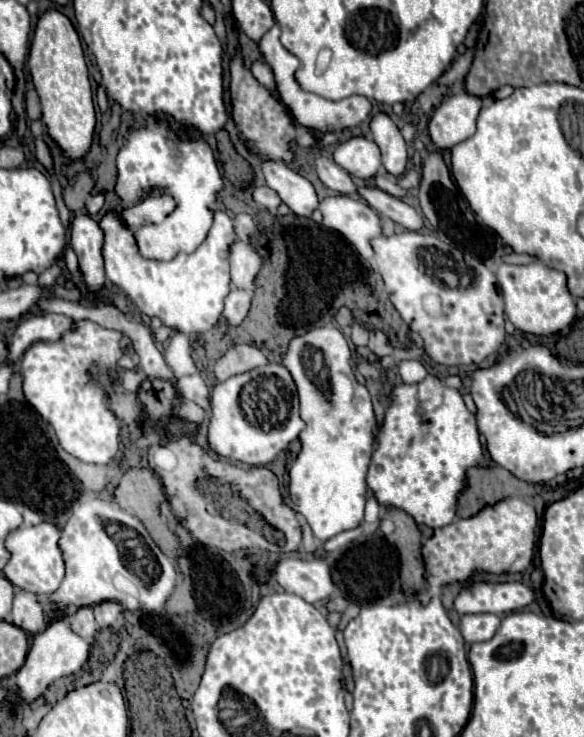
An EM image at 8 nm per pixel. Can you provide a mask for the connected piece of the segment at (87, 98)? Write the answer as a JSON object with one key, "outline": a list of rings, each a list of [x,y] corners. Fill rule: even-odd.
{"outline":[[[46,9],[38,17],[30,45],[28,67],[34,89],[38,91],[42,103],[42,119],[48,127],[50,137],[66,151],[68,157],[80,159],[92,143],[96,113],[80,37],[70,19],[62,15],[58,9]]]}

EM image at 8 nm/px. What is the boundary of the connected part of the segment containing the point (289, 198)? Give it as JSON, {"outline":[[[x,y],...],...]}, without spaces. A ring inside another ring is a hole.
{"outline":[[[262,159],[260,167],[266,185],[272,187],[298,217],[310,217],[310,213],[318,207],[318,197],[312,183],[294,169],[290,169],[284,161]]]}

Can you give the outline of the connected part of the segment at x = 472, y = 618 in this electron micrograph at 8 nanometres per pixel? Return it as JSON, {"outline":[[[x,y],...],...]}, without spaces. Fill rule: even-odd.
{"outline":[[[482,613],[482,615],[464,615],[460,619],[460,631],[464,641],[476,643],[476,641],[488,641],[496,633],[500,625],[500,617],[494,613]]]}

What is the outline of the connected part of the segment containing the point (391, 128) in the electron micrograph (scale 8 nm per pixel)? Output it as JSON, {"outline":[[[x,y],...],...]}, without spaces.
{"outline":[[[376,113],[370,121],[370,131],[376,141],[376,145],[382,151],[382,165],[388,173],[394,177],[402,175],[406,169],[408,153],[406,153],[406,143],[402,139],[402,133],[398,125],[392,121],[390,115],[386,113]]]}

